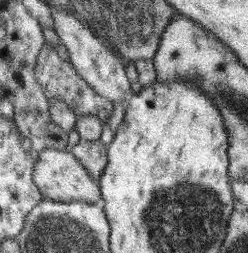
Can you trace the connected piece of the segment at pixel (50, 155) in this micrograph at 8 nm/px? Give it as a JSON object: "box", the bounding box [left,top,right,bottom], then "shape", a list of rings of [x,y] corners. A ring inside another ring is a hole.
{"box":[32,149,102,204],"shape":[[[47,149],[39,153],[35,171],[32,172],[37,188],[41,189],[46,199],[54,201],[85,201],[100,204],[102,196],[100,183],[85,169],[71,152]]]}

